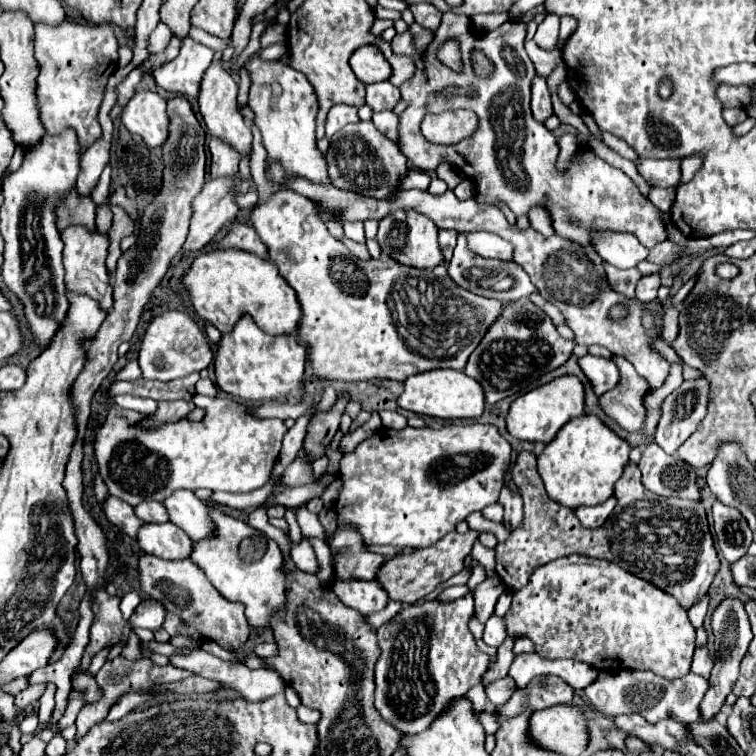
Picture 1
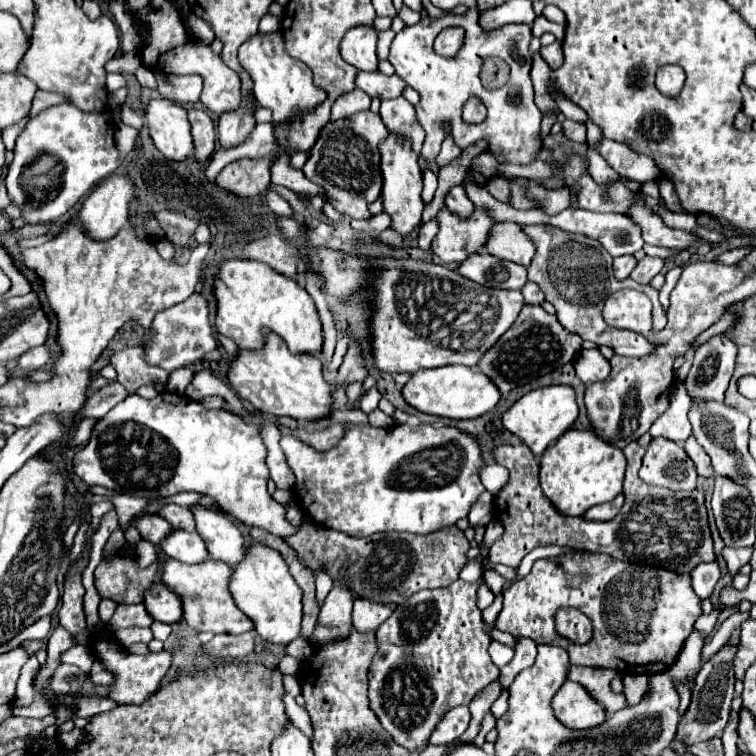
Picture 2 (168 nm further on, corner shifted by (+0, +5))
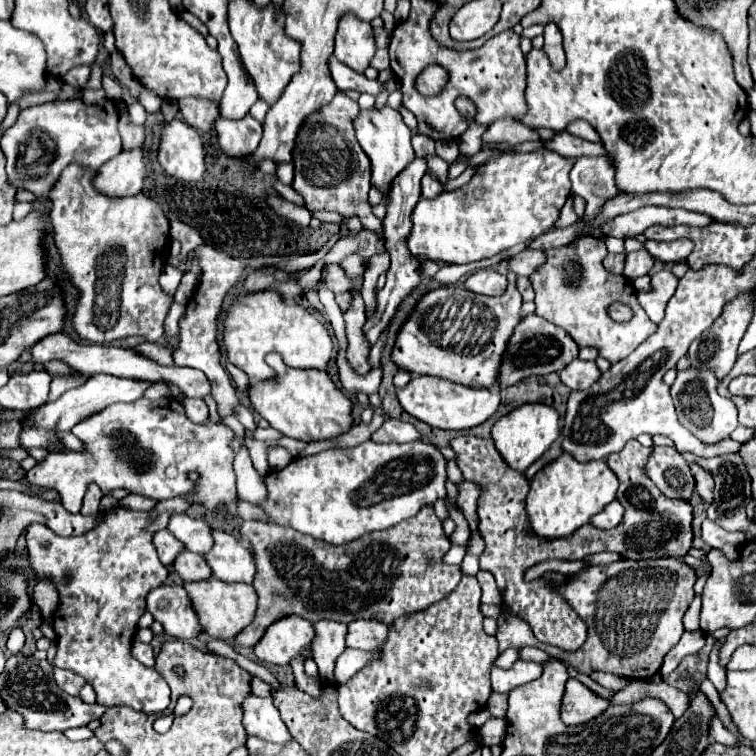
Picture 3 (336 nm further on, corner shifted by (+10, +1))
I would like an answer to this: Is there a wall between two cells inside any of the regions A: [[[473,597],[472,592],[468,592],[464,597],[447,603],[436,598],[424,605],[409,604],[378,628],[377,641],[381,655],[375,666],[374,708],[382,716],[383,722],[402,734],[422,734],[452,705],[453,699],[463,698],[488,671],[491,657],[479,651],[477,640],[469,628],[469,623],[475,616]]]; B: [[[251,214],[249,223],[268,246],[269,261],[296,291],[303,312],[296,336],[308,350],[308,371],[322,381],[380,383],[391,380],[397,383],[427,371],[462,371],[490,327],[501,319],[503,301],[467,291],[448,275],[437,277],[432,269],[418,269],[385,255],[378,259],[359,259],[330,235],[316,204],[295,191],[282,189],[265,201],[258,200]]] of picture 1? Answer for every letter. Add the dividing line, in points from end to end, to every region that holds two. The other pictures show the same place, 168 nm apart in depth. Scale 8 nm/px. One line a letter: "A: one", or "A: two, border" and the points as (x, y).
A: one
B: one

